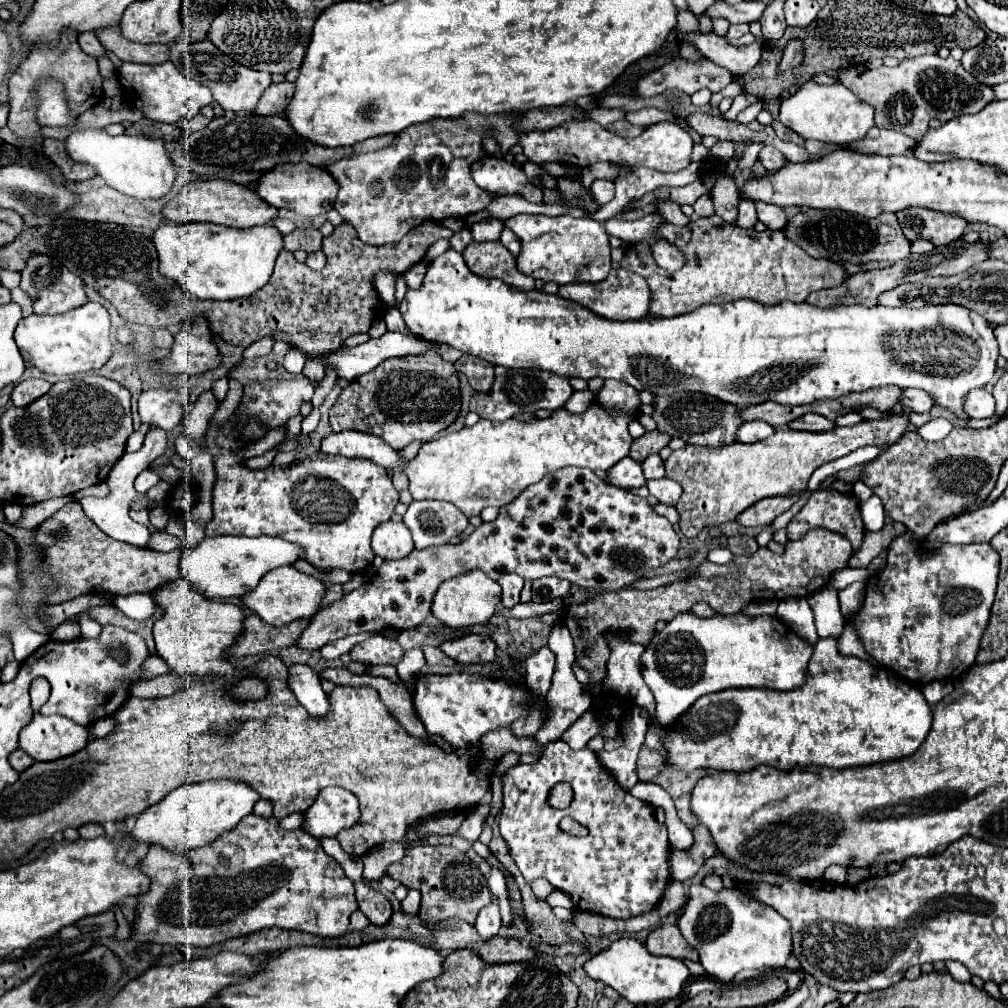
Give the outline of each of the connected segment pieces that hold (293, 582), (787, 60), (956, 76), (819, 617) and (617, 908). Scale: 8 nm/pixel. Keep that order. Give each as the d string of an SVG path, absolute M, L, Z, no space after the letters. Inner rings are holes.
M280 566L280 568L274 568L272 572L266 572L262 576L260 584L252 592L248 592L248 596L244 596L242 602L254 614L258 614L266 624L284 626L292 620L312 618L318 612L324 590L326 590L326 586L320 580L316 580L314 576L302 574L292 566Z
M794 38L794 40L790 40L790 44L786 44L786 48L784 48L784 54L782 54L778 72L792 70L792 68L800 66L802 62L804 62L804 42L798 40L798 38Z
M938 54L904 60L896 68L880 66L880 68L864 70L862 74L858 74L856 68L840 70L838 78L858 98L862 98L864 102L876 108L878 128L904 132L914 140L926 134L928 122L932 118L938 118L940 122L948 122L960 114L980 112L988 102L994 100L990 86L976 82L974 76L966 72L958 60L954 58L944 60Z
M830 584L808 596L808 604L816 616L816 628L820 638L838 638L844 628L844 616L838 606L838 590Z
M552 740L544 748L544 756L536 764L512 766L502 776L502 790L504 790L504 808L500 812L500 834L506 840L510 856L514 858L526 882L532 882L534 878L546 878L554 888L568 892L576 908L610 918L632 918L636 914L652 910L660 902L664 888L670 882L670 868L668 868L670 844L666 826L660 826L656 822L654 812L646 802L630 796L616 784L616 780L600 766L592 750L588 748L572 750L564 740ZM558 782L570 782L574 788L572 804L562 812L556 812L546 800L550 788ZM562 816L570 816L580 824L584 824L588 828L588 836L574 838L560 832L558 820Z

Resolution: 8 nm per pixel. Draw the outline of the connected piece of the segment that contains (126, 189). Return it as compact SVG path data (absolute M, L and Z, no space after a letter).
M100 128L72 132L66 140L66 150L74 162L90 164L96 168L98 176L104 178L114 190L134 196L138 200L156 200L170 192L176 172L170 158L166 156L166 144L162 140L152 140L146 136L110 136Z

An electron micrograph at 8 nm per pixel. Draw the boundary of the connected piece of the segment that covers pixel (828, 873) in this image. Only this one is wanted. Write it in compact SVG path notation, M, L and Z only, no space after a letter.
M839 865L828 867L824 873L823 879L832 884L844 884L846 882L847 868Z

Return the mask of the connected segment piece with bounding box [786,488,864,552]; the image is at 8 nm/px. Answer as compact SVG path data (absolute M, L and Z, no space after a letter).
M832 488L816 490L810 496L808 504L798 514L794 514L794 518L788 522L788 526L786 526L788 540L798 540L812 528L826 528L826 530L832 530L832 532L848 538L850 544L852 544L852 552L858 552L860 546L862 546L862 538L864 538L864 522L862 522L862 516L860 516L858 500L854 496L842 494L842 492L832 490Z

